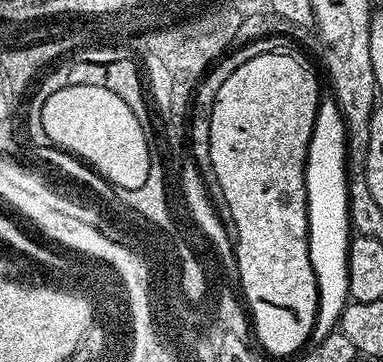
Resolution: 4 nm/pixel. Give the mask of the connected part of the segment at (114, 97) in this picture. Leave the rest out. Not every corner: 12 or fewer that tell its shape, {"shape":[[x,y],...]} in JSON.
{"shape":[[64,84],[44,124],[120,184],[146,180],[154,152],[118,94]]}

